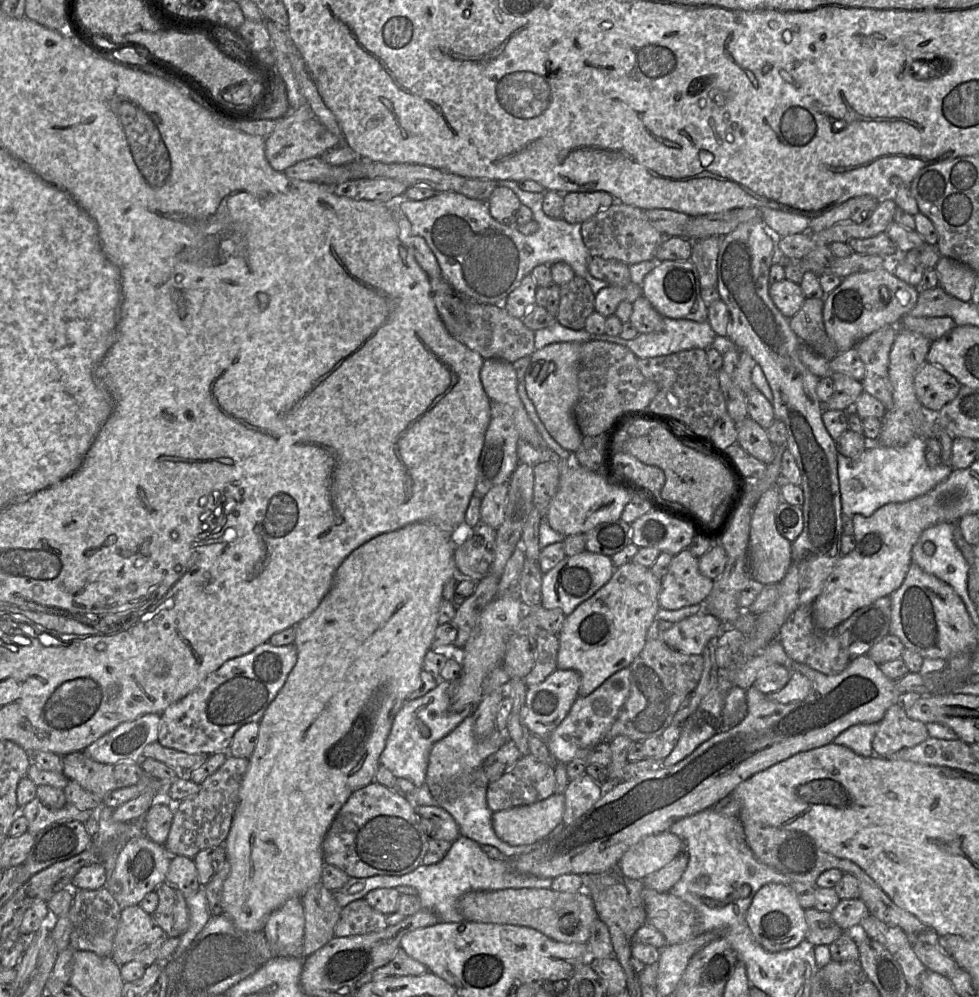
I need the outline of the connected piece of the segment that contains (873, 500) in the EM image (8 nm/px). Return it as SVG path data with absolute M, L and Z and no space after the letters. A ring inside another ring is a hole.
M915 437L897 447L884 447L871 441L858 459L852 460L838 453L842 512L847 515L871 516L885 504L906 502L929 492L946 479L954 468L945 464L928 466L925 450L924 438Z

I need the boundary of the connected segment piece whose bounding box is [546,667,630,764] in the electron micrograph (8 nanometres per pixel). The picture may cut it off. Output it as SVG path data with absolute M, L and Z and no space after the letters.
M626 667L607 678L588 696L578 696L564 720L546 739L546 745L556 763L586 760L587 755L604 740L616 721L630 692L630 668Z

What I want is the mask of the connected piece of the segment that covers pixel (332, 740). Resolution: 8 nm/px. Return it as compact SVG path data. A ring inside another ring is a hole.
M430 522L413 523L399 530L380 534L347 556L336 570L332 587L319 606L297 624L293 642L297 648L297 663L259 721L257 744L249 757L250 765L241 783L232 825L224 842L226 859L230 863L230 874L223 885L224 914L238 929L245 932L263 932L273 911L288 899L301 897L310 887L321 882L325 865L322 843L330 825L351 794L374 781L376 772L381 767L379 759L394 719L409 700L409 696L419 688L424 658L432 646L436 628L439 626L438 613L443 600L443 587L450 578L457 576L455 547L452 534Z

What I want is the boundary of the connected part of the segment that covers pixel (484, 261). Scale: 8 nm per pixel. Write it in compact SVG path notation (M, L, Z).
M512 180L497 181L499 186L511 189L519 198L521 204L531 209L533 220L539 225L538 230L531 235L524 235L514 225L505 225L495 220L489 211L487 201L468 198L455 192L436 192L432 197L414 201L407 198L399 199L399 208L410 222L413 234L425 239L439 264L442 278L450 287L465 299L478 304L502 304L507 296L516 289L523 278L541 264L552 265L565 262L576 275L579 271L589 273L587 264L589 254L581 236L581 224L570 224L563 219L552 219L545 215L542 209L544 192L533 193L521 190L517 182Z

